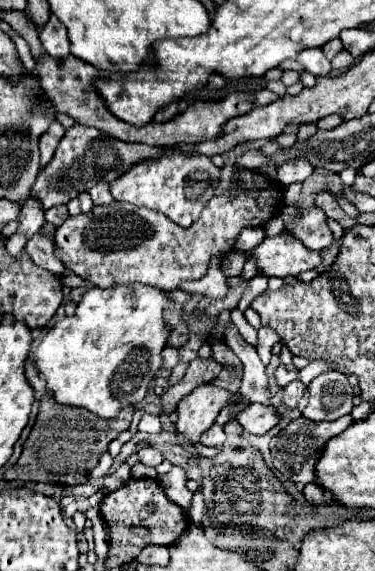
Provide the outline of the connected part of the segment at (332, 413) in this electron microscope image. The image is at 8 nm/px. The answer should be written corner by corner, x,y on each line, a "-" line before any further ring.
324,372
308,386
310,402
302,412
312,422
332,422
352,412
352,386
340,372

